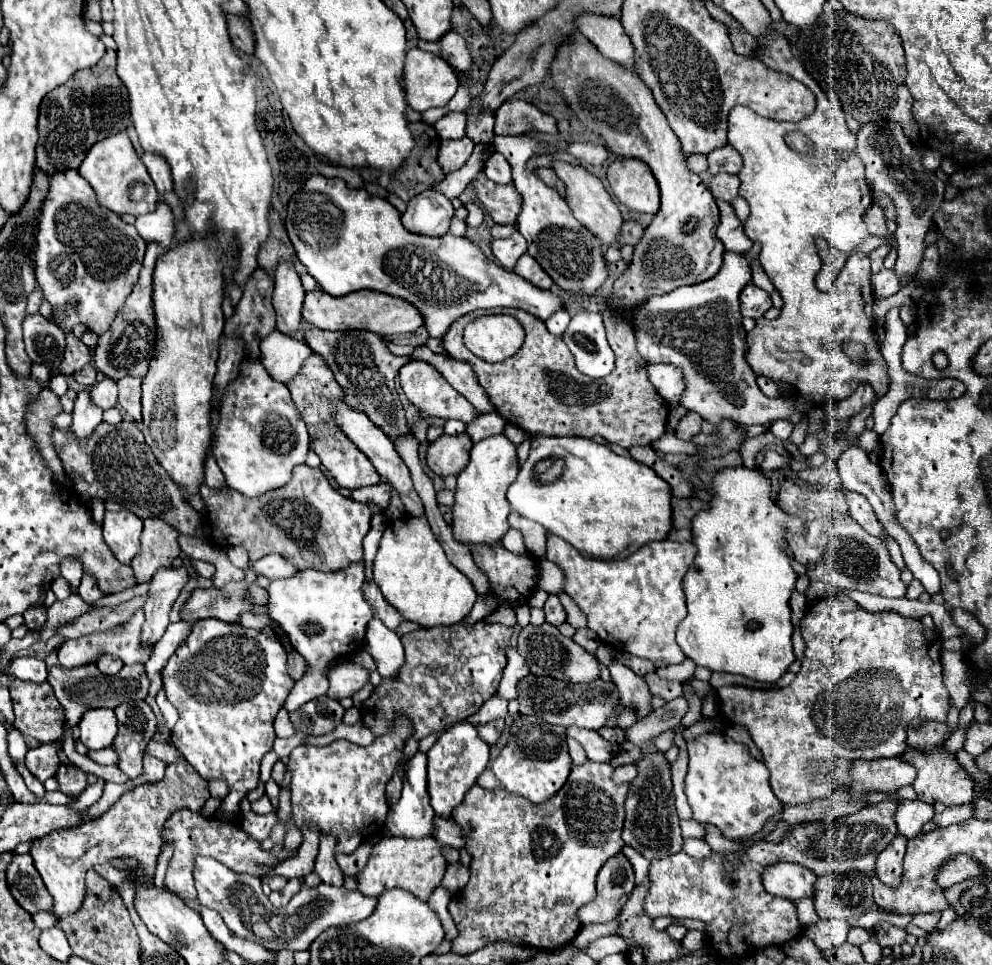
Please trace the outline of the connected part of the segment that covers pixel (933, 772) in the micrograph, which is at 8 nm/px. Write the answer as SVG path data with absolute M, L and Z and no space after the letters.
M908 748L902 758L912 764L918 770L916 780L912 782L912 788L918 794L918 800L934 804L934 802L942 802L946 806L956 806L956 804L970 804L974 800L974 782L970 780L970 776L964 772L964 768L956 762L954 754L946 754L944 750L934 750L930 754L918 752Z

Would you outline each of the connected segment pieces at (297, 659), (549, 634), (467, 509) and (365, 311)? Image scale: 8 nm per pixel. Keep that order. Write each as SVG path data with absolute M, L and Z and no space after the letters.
M290 652L288 654L288 674L294 680L300 680L306 674L306 662L298 652Z
M544 622L542 626L528 624L518 634L518 652L526 658L526 664L532 674L536 676L552 676L564 682L574 684L588 684L596 678L600 678L600 660L586 652L582 646L578 646L572 638L566 638L558 632L556 626Z
M504 434L488 436L472 446L470 462L458 474L456 506L452 516L452 528L456 540L466 544L486 544L502 540L502 536L510 528L506 520L510 514L506 490L516 480L516 476L518 476L516 446Z
M320 288L316 292L306 292L302 316L306 322L322 330L372 330L382 336L416 332L424 324L424 316L416 306L404 302L402 298L374 290L360 290L342 298L324 294Z

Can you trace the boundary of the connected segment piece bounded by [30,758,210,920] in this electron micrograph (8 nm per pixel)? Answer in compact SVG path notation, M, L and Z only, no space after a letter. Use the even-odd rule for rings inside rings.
M180 758L176 764L170 764L166 768L166 774L160 782L136 786L134 790L120 796L120 800L110 806L110 810L100 818L68 830L54 830L44 838L34 840L30 854L54 900L54 916L60 920L80 910L84 902L84 878L90 869L116 887L134 875L150 884L154 880L160 846L164 842L164 822L176 810L202 808L208 798L208 782L200 778L200 774L184 758ZM114 860L134 860L138 869L130 874L121 872L114 866Z

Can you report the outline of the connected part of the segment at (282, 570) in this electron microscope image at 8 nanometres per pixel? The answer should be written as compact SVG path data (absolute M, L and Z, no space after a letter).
M268 554L268 556L264 556L264 558L256 560L256 562L250 562L248 568L252 568L256 576L266 576L270 580L288 578L288 576L294 576L298 572L298 568L294 568L292 564L288 564L278 554Z

